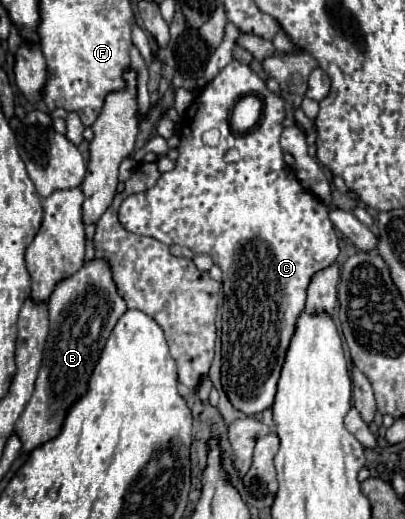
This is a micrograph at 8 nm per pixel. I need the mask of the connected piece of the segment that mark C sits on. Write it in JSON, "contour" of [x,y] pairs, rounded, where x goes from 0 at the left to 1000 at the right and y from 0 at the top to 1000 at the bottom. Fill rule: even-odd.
{"contour":[[[573,118],[563,121],[509,168],[504,175],[484,187],[484,195],[464,206],[464,214],[449,222],[444,229],[444,283],[440,283],[440,306],[435,306],[435,322],[415,333],[405,333],[390,353],[356,368],[356,372],[336,372],[336,376],[321,376],[301,387],[296,395],[296,407],[291,407],[291,418],[296,418],[296,430],[311,445],[321,449],[336,449],[336,453],[365,453],[365,457],[380,457],[390,461],[395,468],[405,472],[449,472],[449,476],[464,476],[469,484],[479,484],[484,491],[489,487],[509,487],[523,495],[528,511],[538,511],[548,518],[548,530],[553,530],[553,603],[548,603],[548,750],[553,757],[563,761],[563,773],[578,780],[578,788],[588,788],[593,796],[602,800],[632,800],[632,796],[647,796],[657,788],[672,784],[677,776],[677,761],[681,761],[681,738],[686,738],[686,726],[691,726],[691,715],[696,715],[696,703],[701,703],[701,688],[706,688],[706,676],[711,676],[711,665],[716,665],[716,653],[726,645],[726,634],[731,634],[731,618],[741,611],[741,603],[751,599],[751,584],[756,584],[756,553],[760,545],[770,541],[775,526],[815,514],[835,491],[840,491],[840,476],[835,476],[835,457],[830,457],[830,445],[810,422],[810,403],[805,395],[775,376],[765,372],[760,364],[751,364],[741,356],[741,349],[731,345],[726,329],[701,314],[696,306],[696,287],[691,287],[691,256],[696,256],[696,233],[701,233],[701,195],[691,191],[691,183],[672,179],[657,160],[602,121],[593,118]],[[602,183],[642,183],[652,191],[652,214],[647,214],[647,233],[637,241],[637,249],[622,249],[612,256],[578,256],[568,249],[568,233],[563,233],[563,218],[573,214],[578,198],[602,187]]]}

